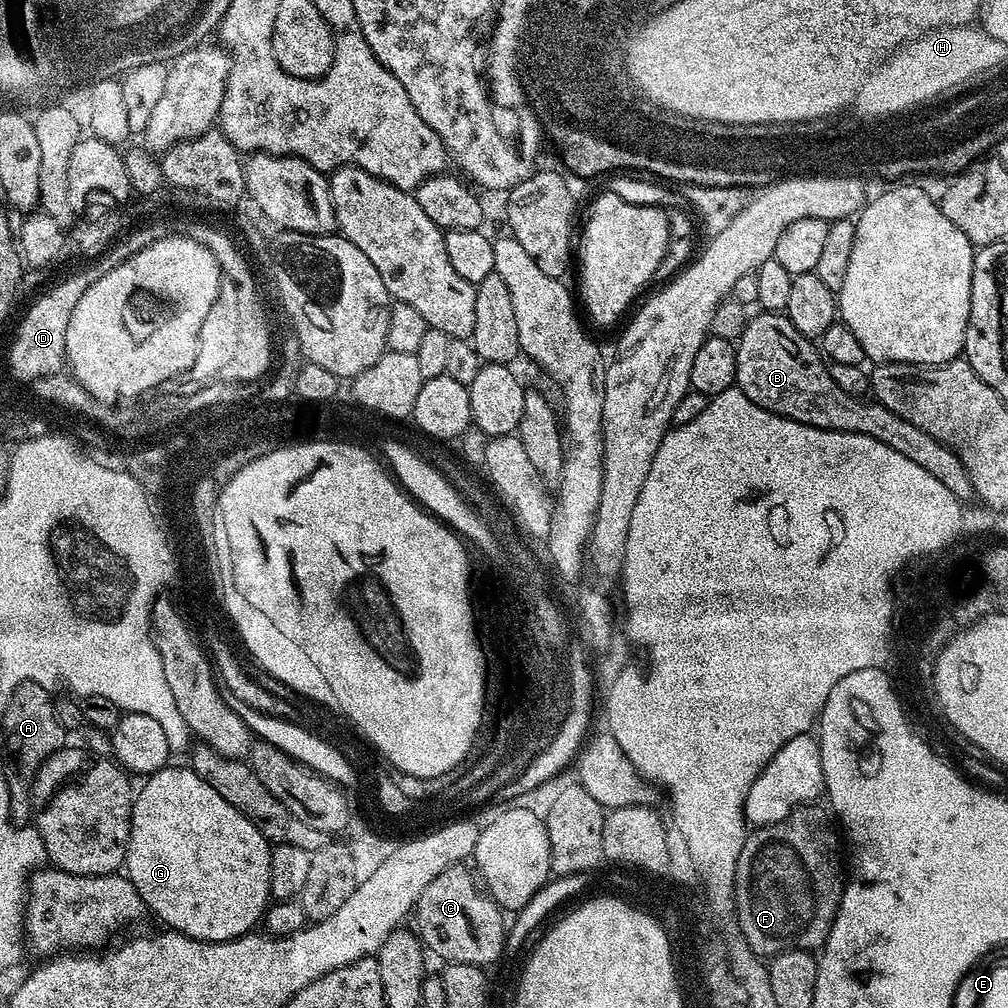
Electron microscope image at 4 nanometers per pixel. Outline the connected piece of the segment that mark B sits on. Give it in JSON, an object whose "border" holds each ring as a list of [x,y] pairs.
{"border":[[[763,310],[757,313],[757,316],[755,313],[749,319],[748,325],[742,330],[740,339],[734,344],[736,350],[735,387],[739,388],[742,394],[746,394],[750,402],[762,406],[762,410],[773,412],[782,418],[790,418],[794,422],[811,428],[821,428],[831,432],[857,432],[863,436],[872,436],[878,442],[890,446],[890,450],[898,450],[898,454],[906,454],[910,462],[918,462],[922,470],[934,474],[934,478],[938,478],[938,482],[942,482],[942,486],[946,486],[946,490],[950,490],[950,494],[954,494],[961,502],[973,499],[972,482],[955,448],[948,447],[941,440],[935,440],[930,434],[926,434],[926,430],[906,422],[906,418],[902,418],[897,412],[891,412],[884,404],[876,403],[875,399],[868,398],[868,401],[860,400],[864,398],[853,399],[850,393],[842,390],[842,386],[838,386],[838,382],[834,382],[832,369],[826,363],[819,347],[807,336],[798,334],[798,330],[794,330],[794,326],[788,321],[787,315]]]}

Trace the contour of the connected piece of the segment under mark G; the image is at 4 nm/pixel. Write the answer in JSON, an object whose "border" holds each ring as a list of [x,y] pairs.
{"border":[[[165,766],[151,773],[145,779],[148,781],[141,788],[139,785],[138,791],[135,793],[132,801],[132,825],[130,826],[126,875],[129,880],[134,882],[138,894],[143,898],[145,909],[151,915],[153,912],[164,923],[161,925],[167,926],[173,932],[181,932],[190,938],[205,940],[211,944],[236,940],[240,936],[249,935],[255,929],[252,927],[261,923],[262,917],[270,904],[272,895],[270,890],[270,854],[273,845],[269,844],[267,838],[260,833],[258,826],[254,826],[254,822],[250,822],[250,818],[246,818],[238,810],[234,810],[234,806],[230,806],[230,802],[226,802],[226,798],[222,798],[222,794],[218,794],[218,790],[214,790],[214,786],[210,786],[210,782],[203,780],[191,766],[172,767]]]}

